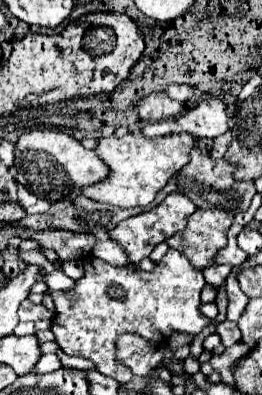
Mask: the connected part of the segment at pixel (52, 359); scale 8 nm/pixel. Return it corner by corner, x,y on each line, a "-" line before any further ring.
43,355
41,361
35,365
35,371
39,373
45,373
45,371
55,371
55,369
61,369
61,359
57,355

